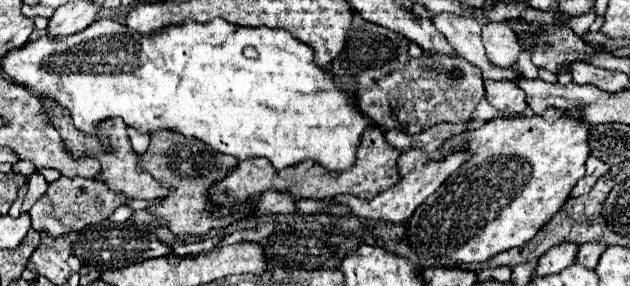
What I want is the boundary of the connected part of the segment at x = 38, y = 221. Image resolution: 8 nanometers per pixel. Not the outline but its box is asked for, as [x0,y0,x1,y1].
[32,176,128,236]

